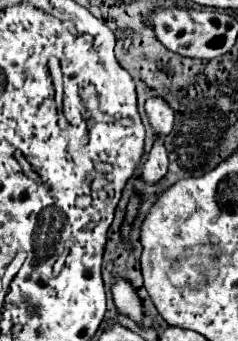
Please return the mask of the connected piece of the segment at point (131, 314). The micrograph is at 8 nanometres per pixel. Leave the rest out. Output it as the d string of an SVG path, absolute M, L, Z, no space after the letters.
M122 276L116 278L116 282L112 286L112 296L114 296L114 304L120 314L128 316L134 322L142 322L142 318L144 318L142 300L136 294L136 290L128 278L122 278Z

